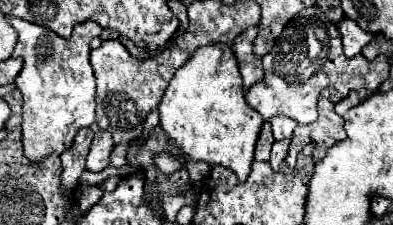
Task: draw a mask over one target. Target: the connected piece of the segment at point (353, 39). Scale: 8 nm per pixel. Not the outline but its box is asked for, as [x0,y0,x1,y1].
[339,18,373,58]

